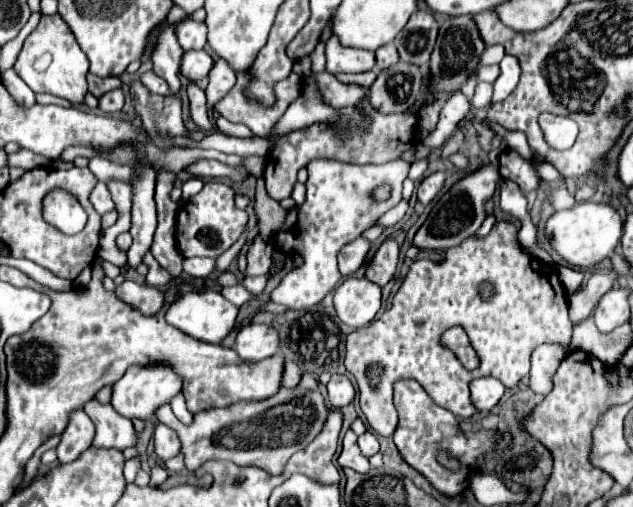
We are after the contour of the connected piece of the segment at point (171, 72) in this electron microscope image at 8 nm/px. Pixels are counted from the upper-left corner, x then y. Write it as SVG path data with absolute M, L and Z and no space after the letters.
M165 24L159 30L159 42L151 60L153 60L153 72L169 84L173 96L181 96L181 80L179 80L181 58L183 58L183 50L173 34L173 24Z

